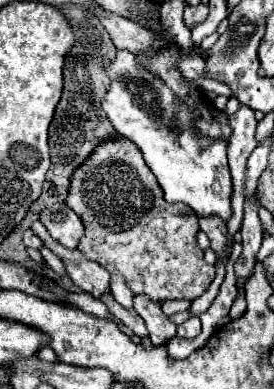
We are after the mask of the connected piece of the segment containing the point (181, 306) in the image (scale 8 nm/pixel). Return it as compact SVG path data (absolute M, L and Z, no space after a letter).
M165 301L161 303L165 315L173 315L173 313L181 313L181 311L187 311L191 307L191 301Z

